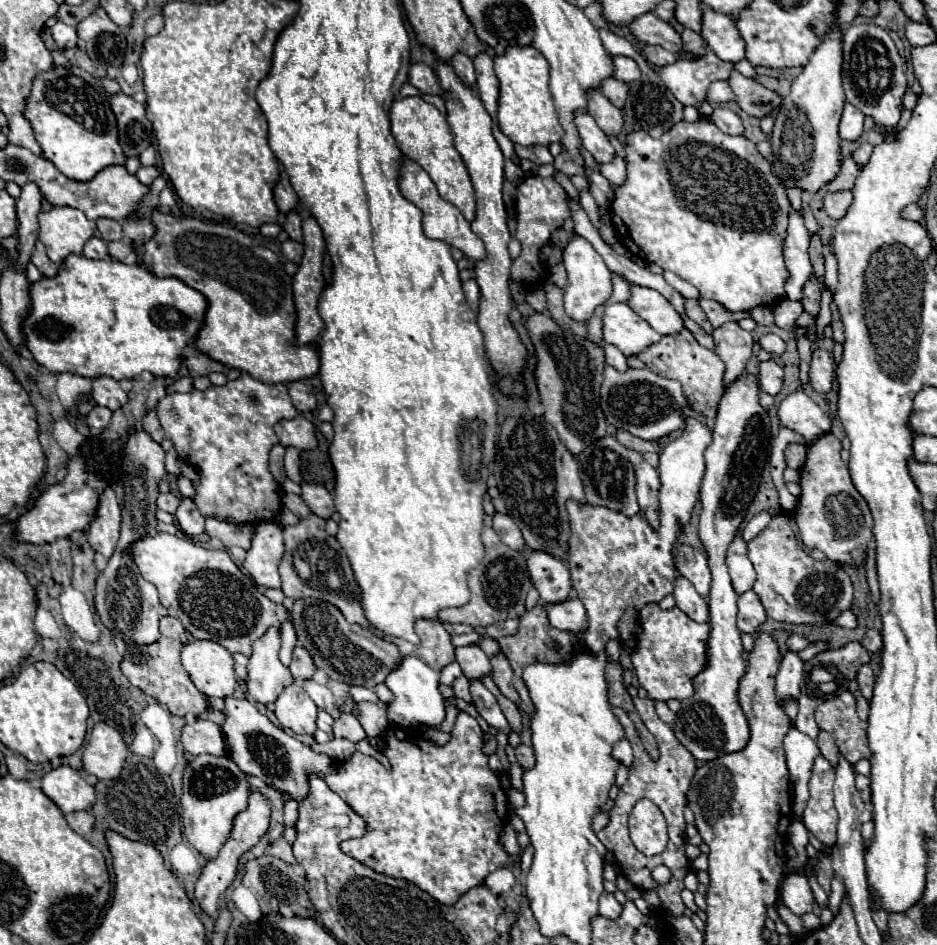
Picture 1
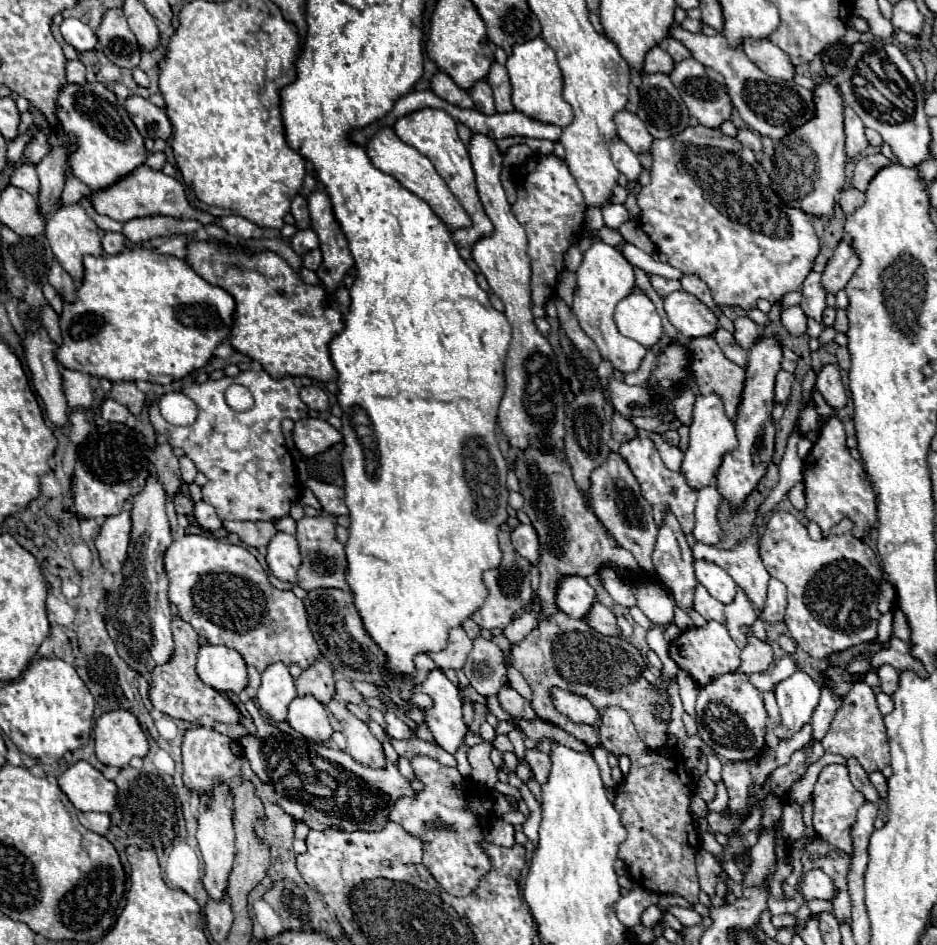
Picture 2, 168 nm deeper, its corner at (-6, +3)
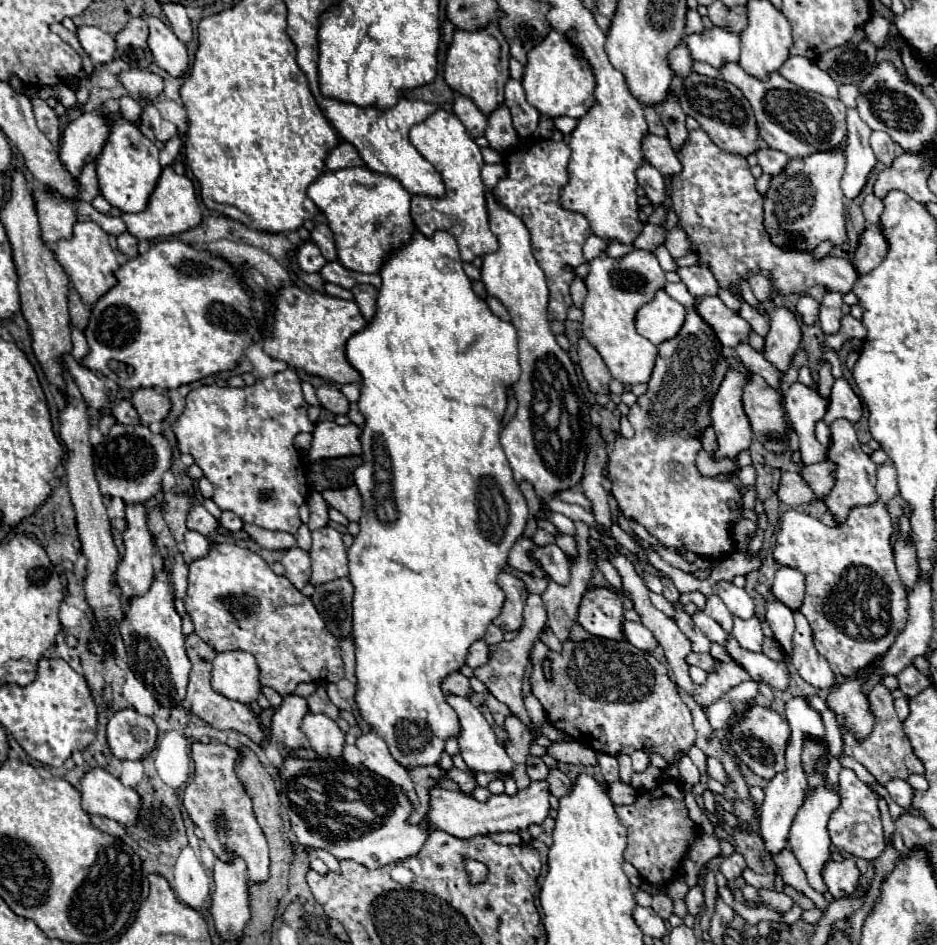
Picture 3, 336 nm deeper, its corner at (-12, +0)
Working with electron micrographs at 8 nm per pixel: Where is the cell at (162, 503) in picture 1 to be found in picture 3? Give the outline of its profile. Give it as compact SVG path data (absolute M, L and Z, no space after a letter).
M194 505L188 513L188 529L198 531L202 535L210 535L218 529L218 521L202 505Z

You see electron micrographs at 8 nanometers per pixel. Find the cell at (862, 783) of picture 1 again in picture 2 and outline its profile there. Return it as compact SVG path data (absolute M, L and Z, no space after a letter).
M872 772L868 778L870 778L872 786L878 790L880 800L886 800L886 778L884 778L880 772Z

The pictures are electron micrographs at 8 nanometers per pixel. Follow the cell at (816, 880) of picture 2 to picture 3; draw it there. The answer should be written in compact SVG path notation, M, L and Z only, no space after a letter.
M848 855L842 861L828 861L822 877L828 885L828 891L836 899L840 899L840 897L848 897L856 891L858 879L860 879L860 869L856 867L856 859Z

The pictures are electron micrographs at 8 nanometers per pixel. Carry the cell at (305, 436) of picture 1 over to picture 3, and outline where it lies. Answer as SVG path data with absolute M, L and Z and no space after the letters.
M320 421L314 429L312 449L308 453L310 463L326 457L346 457L346 455L360 455L362 453L362 427L348 423L338 425L334 421Z

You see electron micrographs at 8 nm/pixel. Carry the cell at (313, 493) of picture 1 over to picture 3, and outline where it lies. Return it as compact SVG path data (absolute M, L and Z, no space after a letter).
M356 485L348 487L348 489L324 491L322 497L326 499L326 503L330 507L334 507L344 517L348 517L348 521L358 521L360 519L360 515L362 515L362 495L360 495Z

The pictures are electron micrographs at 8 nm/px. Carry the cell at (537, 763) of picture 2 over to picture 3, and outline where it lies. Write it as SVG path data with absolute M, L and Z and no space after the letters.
M550 769L550 775L546 781L550 783L550 793L556 799L560 799L572 791L572 781L560 769Z

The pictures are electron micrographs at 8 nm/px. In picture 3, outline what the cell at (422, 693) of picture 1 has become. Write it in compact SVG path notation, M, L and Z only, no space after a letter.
M448 695L448 703L458 713L458 719L460 719L462 731L460 731L460 737L458 737L458 745L460 745L460 755L464 757L466 765L476 773L504 773L504 775L510 777L514 773L516 763L506 755L502 743L498 743L496 733L492 731L492 727L484 719L484 715L466 697Z

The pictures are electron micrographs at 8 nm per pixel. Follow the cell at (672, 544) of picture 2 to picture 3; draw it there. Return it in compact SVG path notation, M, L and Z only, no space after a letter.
M698 611L696 615L692 615L694 619L694 625L712 641L712 643L718 643L718 645L724 645L728 641L728 633L714 621L710 619L704 611Z

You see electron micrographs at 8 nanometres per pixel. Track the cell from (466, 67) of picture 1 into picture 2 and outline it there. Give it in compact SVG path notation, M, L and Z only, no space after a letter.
M478 80L478 82L468 90L468 94L472 96L474 106L476 106L478 112L482 112L482 114L494 114L494 112L496 112L496 110L494 110L492 90L490 90L490 86L488 86L486 80Z

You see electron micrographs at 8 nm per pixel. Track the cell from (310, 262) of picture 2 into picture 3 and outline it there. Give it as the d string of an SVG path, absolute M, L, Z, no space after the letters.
M334 261L334 263L326 263L324 269L320 271L322 279L328 281L328 283L334 283L334 285L340 285L344 289L352 289L354 285L374 285L374 287L380 287L382 279L378 275L364 275L364 273L356 273L356 271L350 271L346 269L342 263Z

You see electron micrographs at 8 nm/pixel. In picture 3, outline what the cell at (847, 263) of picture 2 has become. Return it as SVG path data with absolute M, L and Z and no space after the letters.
M868 227L854 253L854 265L860 269L860 275L870 273L874 267L878 267L886 257L888 247L890 245L882 233L882 227Z

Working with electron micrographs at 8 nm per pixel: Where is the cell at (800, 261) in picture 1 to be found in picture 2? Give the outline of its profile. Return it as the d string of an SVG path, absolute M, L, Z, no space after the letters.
M810 270L810 274L802 282L802 302L800 302L800 308L804 310L806 316L810 316L810 318L814 318L814 320L820 322L822 312L826 308L824 298L826 298L826 292L822 290L820 274L814 272L814 270Z

